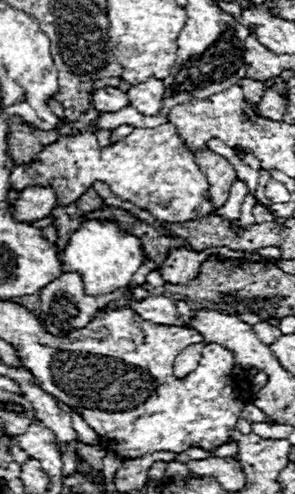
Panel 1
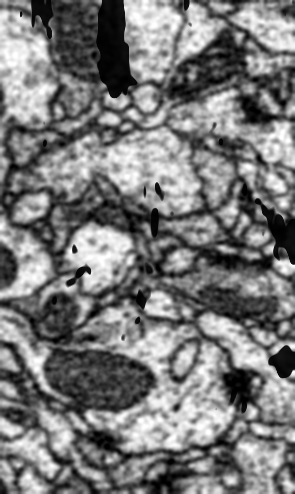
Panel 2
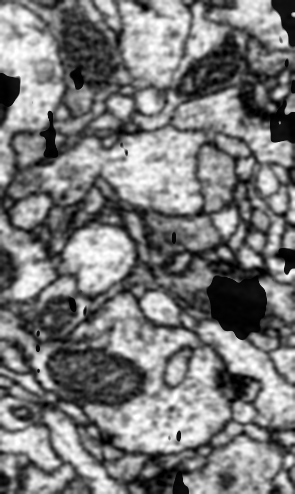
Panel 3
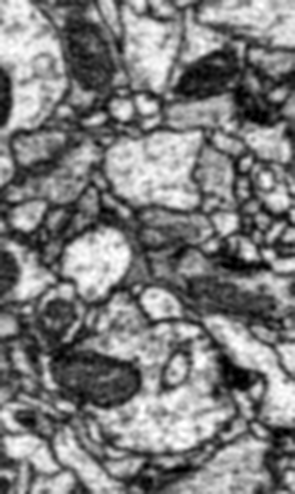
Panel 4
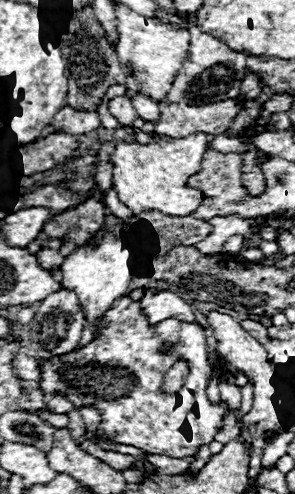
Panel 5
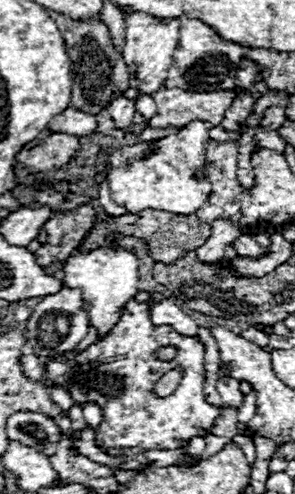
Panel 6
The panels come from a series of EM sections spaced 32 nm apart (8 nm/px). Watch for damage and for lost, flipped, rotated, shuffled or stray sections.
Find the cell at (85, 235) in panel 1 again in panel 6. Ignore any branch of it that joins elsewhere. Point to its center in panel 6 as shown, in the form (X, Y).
(110, 279)

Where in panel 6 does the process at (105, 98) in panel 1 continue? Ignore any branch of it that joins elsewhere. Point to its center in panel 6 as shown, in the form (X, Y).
(123, 112)

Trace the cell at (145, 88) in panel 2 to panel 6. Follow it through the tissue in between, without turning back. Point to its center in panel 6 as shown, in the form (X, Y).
(147, 107)

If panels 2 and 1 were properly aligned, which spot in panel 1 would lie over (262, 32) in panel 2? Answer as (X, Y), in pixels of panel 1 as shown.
(266, 32)

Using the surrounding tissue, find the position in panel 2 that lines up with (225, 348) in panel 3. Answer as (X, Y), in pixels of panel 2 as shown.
(227, 342)

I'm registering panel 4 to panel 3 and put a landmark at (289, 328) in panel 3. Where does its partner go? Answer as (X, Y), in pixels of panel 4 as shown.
(291, 320)

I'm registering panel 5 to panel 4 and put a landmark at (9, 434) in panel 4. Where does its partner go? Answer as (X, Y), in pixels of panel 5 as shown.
(2, 443)

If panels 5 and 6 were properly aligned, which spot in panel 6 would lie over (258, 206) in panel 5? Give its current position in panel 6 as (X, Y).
(250, 206)

